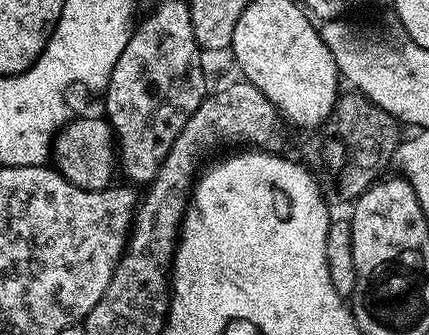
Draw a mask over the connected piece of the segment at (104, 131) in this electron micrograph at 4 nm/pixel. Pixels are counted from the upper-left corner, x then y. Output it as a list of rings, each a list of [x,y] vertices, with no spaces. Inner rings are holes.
[[[103,115],[80,116],[69,119],[56,133],[50,153],[51,163],[74,186],[82,190],[102,191],[113,183],[112,175],[118,172],[118,149],[116,138]]]

